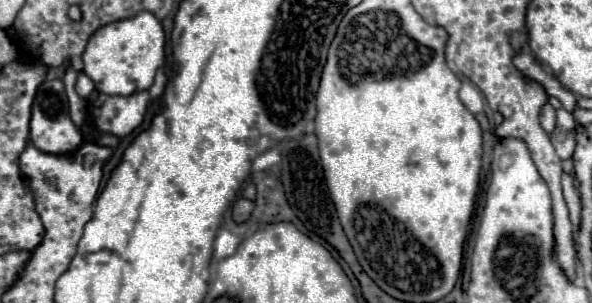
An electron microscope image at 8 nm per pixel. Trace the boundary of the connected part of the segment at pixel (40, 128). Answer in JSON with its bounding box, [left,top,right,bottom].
[29,79,83,153]

